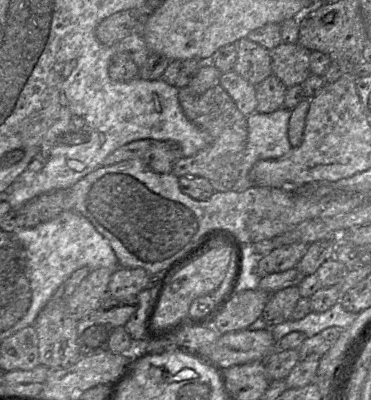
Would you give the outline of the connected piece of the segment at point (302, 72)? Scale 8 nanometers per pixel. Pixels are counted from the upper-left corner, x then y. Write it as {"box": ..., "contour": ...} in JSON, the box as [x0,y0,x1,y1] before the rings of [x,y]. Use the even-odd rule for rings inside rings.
{"box":[269,43,311,88],"contour":[[[280,43],[269,50],[272,74],[287,88],[300,85],[311,74],[309,69],[310,50],[300,44]]]}

